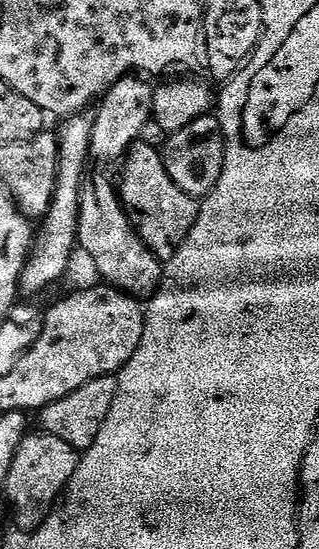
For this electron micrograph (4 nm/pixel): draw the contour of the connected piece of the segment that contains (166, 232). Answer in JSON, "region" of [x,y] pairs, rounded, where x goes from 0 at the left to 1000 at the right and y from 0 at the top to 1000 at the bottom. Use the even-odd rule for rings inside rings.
{"region":[[[429,255],[382,290],[389,311],[370,317],[376,364],[464,454],[480,455],[492,470],[524,474],[552,464],[596,415],[608,415],[627,390],[627,368],[552,339],[520,310],[511,279],[451,257]]]}

